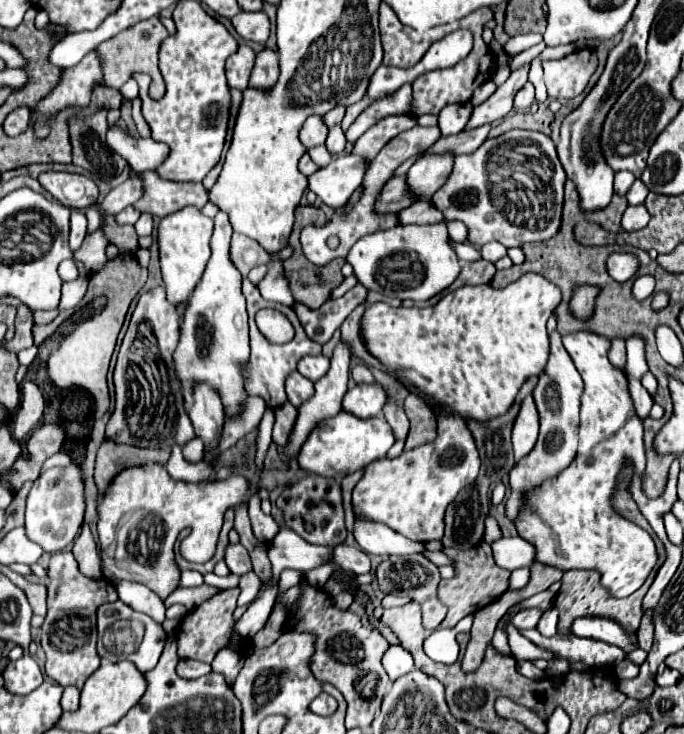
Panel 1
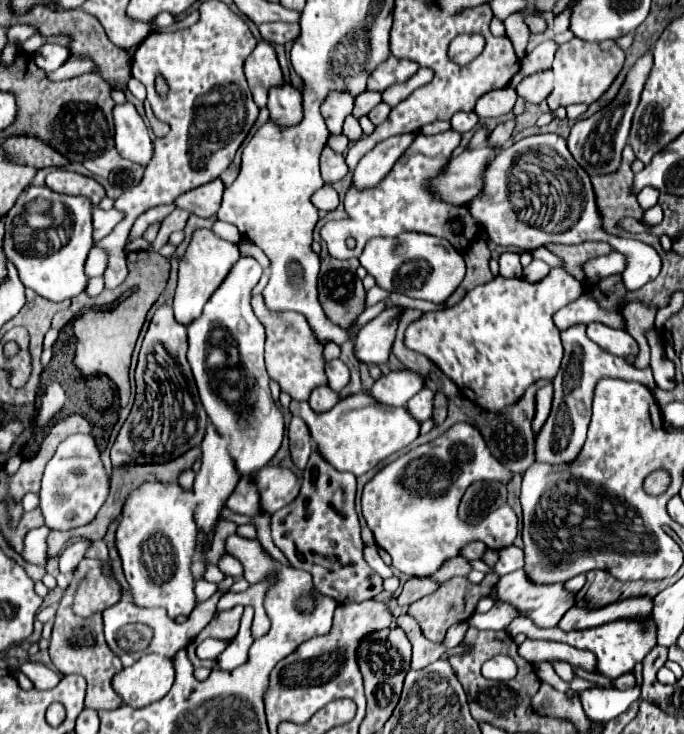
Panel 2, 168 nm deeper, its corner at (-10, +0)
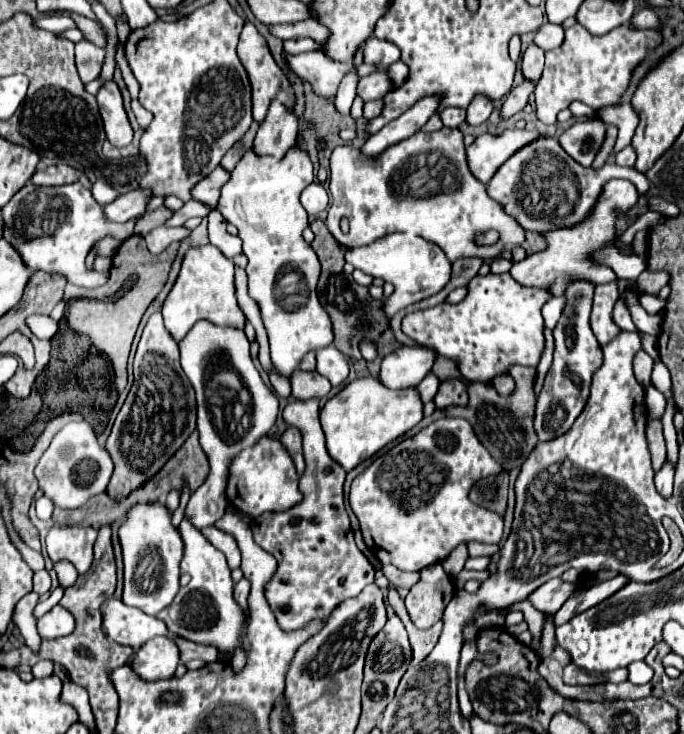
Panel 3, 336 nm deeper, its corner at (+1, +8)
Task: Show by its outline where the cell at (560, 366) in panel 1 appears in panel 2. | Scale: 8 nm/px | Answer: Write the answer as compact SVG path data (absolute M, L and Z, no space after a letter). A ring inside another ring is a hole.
M576 324L576 326L570 326L568 330L564 330L562 344L564 344L564 360L562 360L562 366L560 366L556 378L552 380L554 382L552 412L536 436L536 460L546 462L546 464L572 462L580 454L582 444L586 440L586 430L590 424L594 386L600 378L624 378L624 380L640 382L640 384L648 386L650 390L656 388L650 368L638 370L638 368L630 366L624 358L602 350L598 344L594 344L586 336L586 324Z

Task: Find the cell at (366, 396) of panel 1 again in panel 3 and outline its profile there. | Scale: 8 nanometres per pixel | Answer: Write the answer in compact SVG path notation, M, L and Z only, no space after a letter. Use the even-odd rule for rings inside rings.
M397 348L381 360L379 380L391 390L417 386L435 362L435 352L429 348Z

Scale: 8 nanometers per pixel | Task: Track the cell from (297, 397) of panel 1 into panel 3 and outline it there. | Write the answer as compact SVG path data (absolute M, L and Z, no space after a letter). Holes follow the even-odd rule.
M319 398L291 400L283 418L303 436L305 472L299 480L303 500L283 512L263 512L251 522L255 542L277 558L277 572L265 586L265 596L283 630L297 630L313 618L327 620L329 612L373 584L375 568L355 546L343 502L345 470L327 454L319 424Z

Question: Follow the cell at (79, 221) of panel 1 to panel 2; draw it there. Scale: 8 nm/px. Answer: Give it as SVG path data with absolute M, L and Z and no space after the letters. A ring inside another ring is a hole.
M94 208L94 240L102 240L104 236L108 236L112 232L112 228L124 218L124 212L112 208L108 212L100 210L100 208Z

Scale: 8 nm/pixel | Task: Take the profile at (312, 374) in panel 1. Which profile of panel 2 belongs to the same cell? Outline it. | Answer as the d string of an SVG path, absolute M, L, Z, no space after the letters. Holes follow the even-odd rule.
M338 358L338 360L330 360L326 364L326 376L330 382L330 388L334 392L342 392L342 388L350 382L350 370L348 366Z

